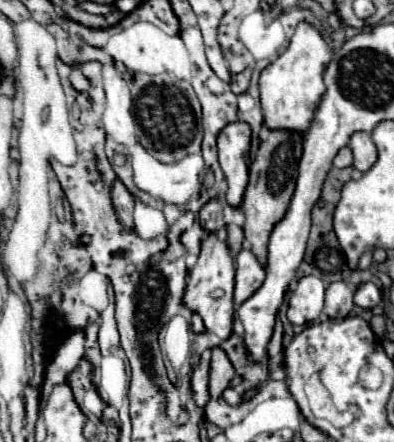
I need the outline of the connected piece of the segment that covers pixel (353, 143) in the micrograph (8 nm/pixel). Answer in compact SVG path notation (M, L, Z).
M355 133L349 141L349 147L353 151L353 167L359 169L361 173L369 171L373 167L373 163L377 161L377 147L371 141L369 133Z

